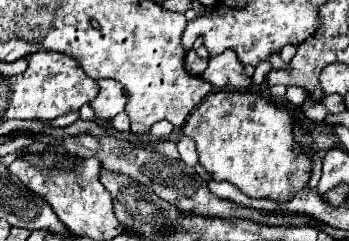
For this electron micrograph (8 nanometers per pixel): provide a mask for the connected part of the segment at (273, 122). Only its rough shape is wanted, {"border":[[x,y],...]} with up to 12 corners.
{"border":[[214,91],[188,117],[200,165],[256,199],[310,179],[292,115]]}

